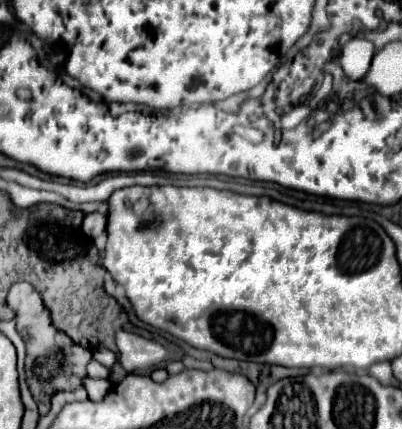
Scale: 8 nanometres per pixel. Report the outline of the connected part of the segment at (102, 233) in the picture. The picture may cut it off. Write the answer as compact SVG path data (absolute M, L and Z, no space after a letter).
M94 211L94 213L88 213L84 217L84 223L82 223L82 231L92 237L92 241L98 245L98 249L104 253L104 245L106 245L106 223L108 223L108 217L106 213L100 213L100 211Z

